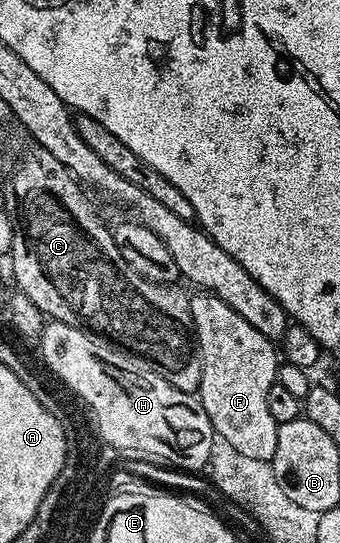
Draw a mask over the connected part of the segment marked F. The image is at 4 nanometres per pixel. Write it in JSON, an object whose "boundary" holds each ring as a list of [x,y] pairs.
{"boundary":[[[196,292],[189,297],[188,303],[202,356],[198,397],[206,416],[210,416],[215,437],[227,440],[245,456],[271,462],[279,430],[274,416],[270,416],[270,407],[266,405],[266,396],[278,380],[278,350],[273,339],[242,320],[242,316],[218,300],[218,296]]]}

